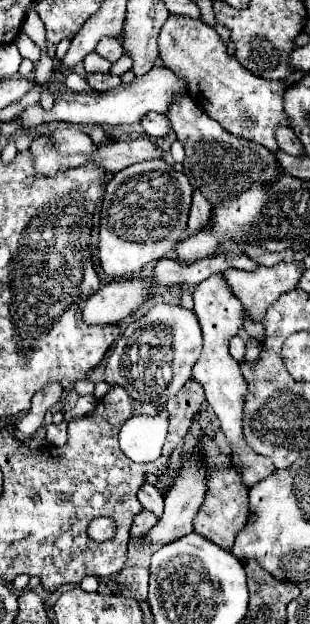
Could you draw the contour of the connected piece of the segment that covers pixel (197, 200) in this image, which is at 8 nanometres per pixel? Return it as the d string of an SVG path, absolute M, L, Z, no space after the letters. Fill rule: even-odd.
M194 189L188 217L188 233L198 233L208 221L210 221L210 203L198 189Z

